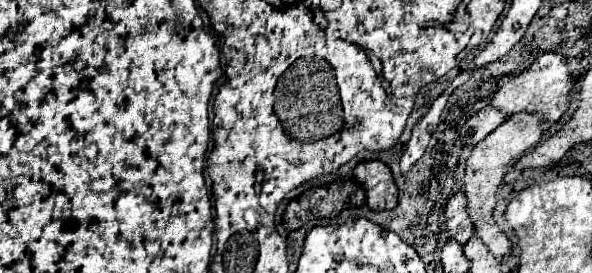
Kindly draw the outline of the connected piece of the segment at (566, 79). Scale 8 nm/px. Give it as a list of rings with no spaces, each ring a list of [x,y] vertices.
[[[544,52],[530,64],[528,70],[512,78],[494,94],[492,106],[508,116],[518,112],[534,112],[534,114],[540,112],[542,116],[546,116],[548,122],[558,122],[568,112],[572,86],[574,86],[574,74],[570,72],[564,56],[556,52]]]

